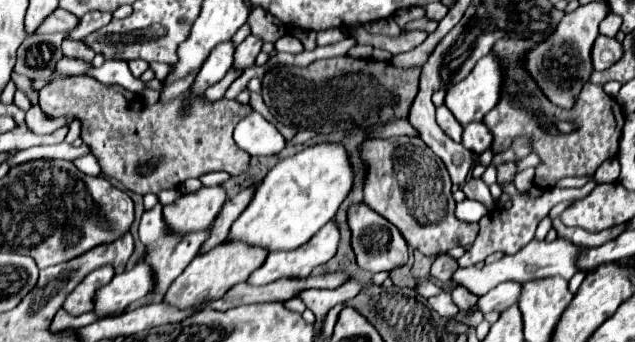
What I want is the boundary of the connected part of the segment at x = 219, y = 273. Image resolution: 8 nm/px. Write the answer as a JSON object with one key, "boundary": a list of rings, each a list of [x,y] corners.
{"boundary":[[[225,240],[215,248],[211,248],[209,252],[195,256],[195,260],[191,260],[191,264],[183,270],[183,274],[177,276],[169,286],[165,302],[177,308],[190,308],[215,300],[223,296],[223,292],[227,292],[227,288],[231,288],[233,284],[247,280],[251,272],[255,272],[265,262],[267,254],[269,254],[267,248],[261,246],[249,246],[239,240]]]}

